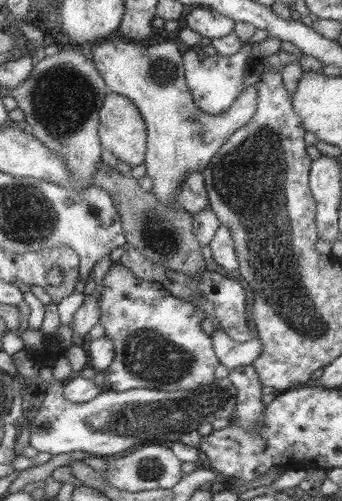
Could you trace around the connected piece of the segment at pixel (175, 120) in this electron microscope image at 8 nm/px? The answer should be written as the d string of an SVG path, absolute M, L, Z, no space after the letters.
M114 34L91 42L83 50L89 55L97 72L110 92L129 98L136 106L146 126L145 174L151 178L150 193L175 207L173 196L181 182L191 172L202 172L209 158L255 113L257 83L246 86L227 110L219 114L203 113L187 88L181 52L173 40L161 38L157 42L129 40Z

